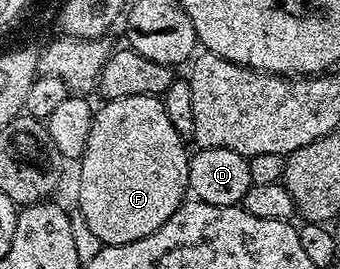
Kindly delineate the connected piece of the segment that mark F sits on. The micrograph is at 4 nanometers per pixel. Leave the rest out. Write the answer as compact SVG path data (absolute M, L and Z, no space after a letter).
M143 94L142 96L126 96L125 98L114 98L103 103L104 107L95 111L96 119L90 128L90 140L86 140L86 152L78 160L80 166L80 206L78 212L90 224L94 236L98 236L101 244L106 246L117 246L118 244L130 244L134 240L142 240L150 236L163 224L163 222L180 207L189 193L188 188L188 160L189 151L184 151L185 139L174 132L174 124L170 124L170 116L166 116L166 108L159 97Z

